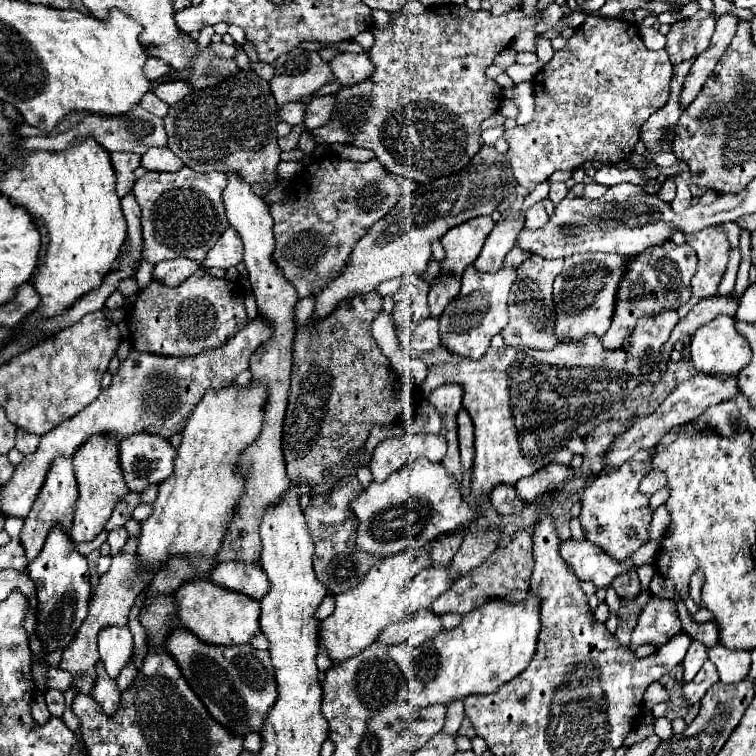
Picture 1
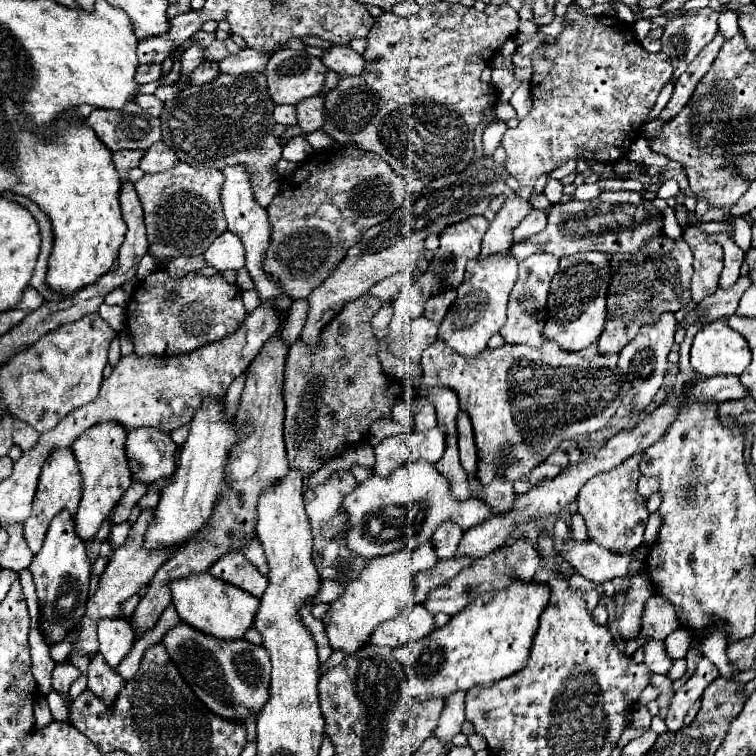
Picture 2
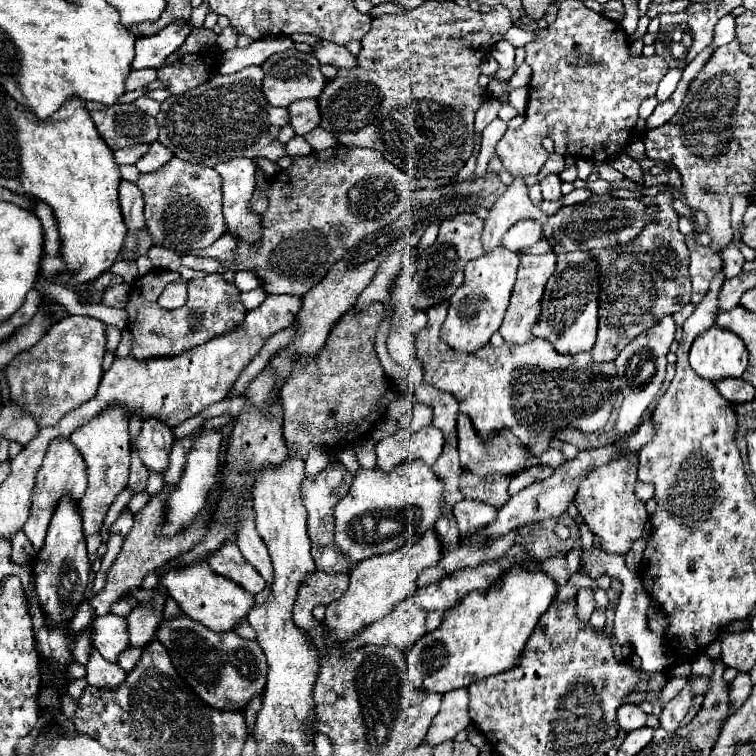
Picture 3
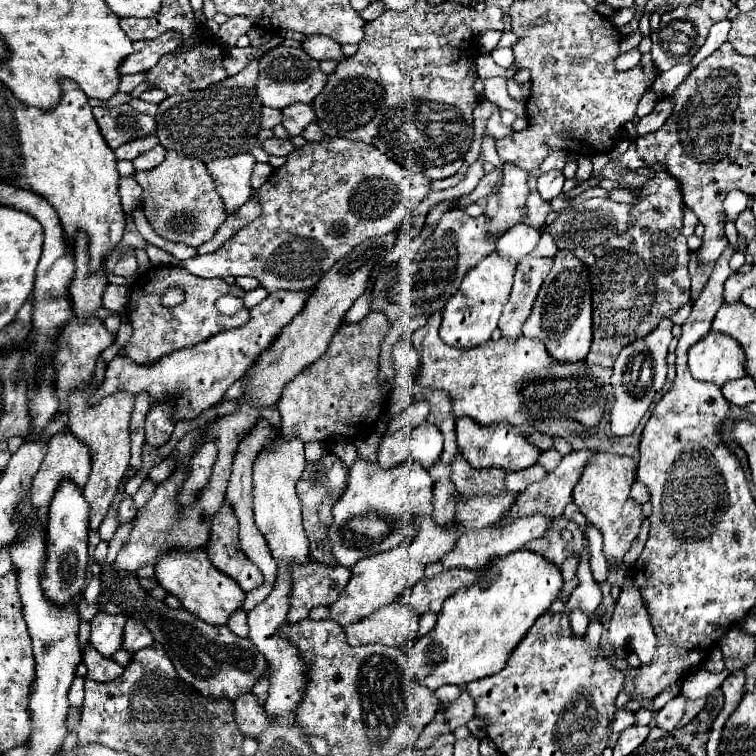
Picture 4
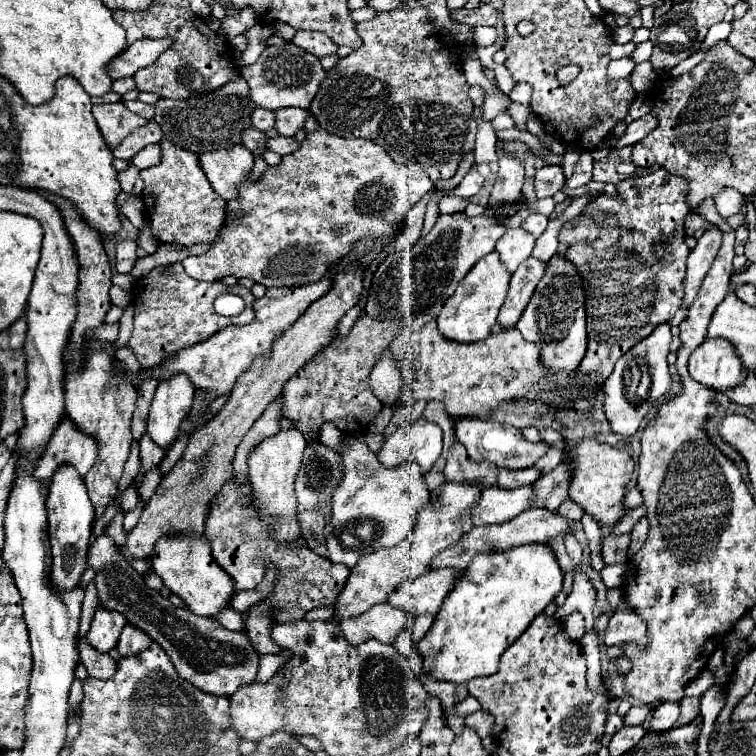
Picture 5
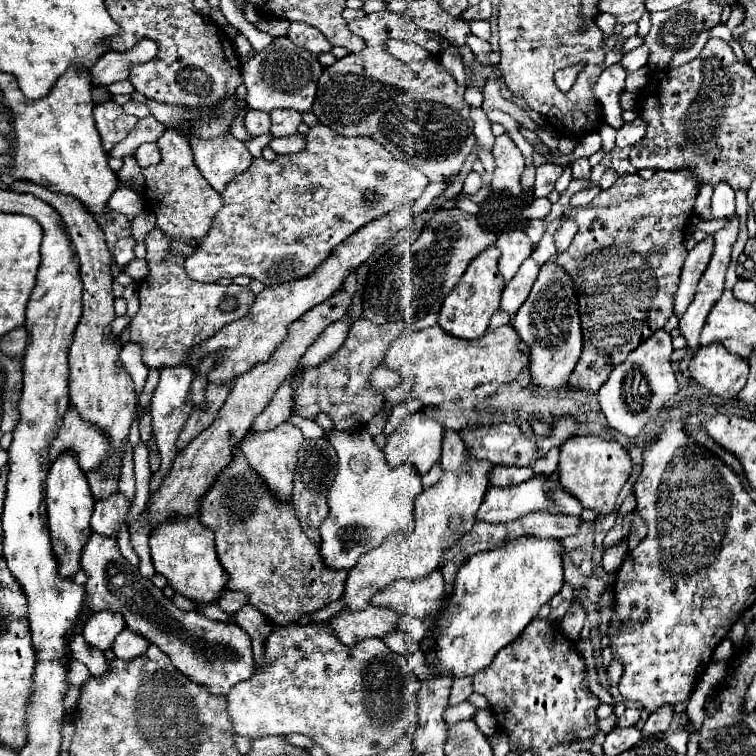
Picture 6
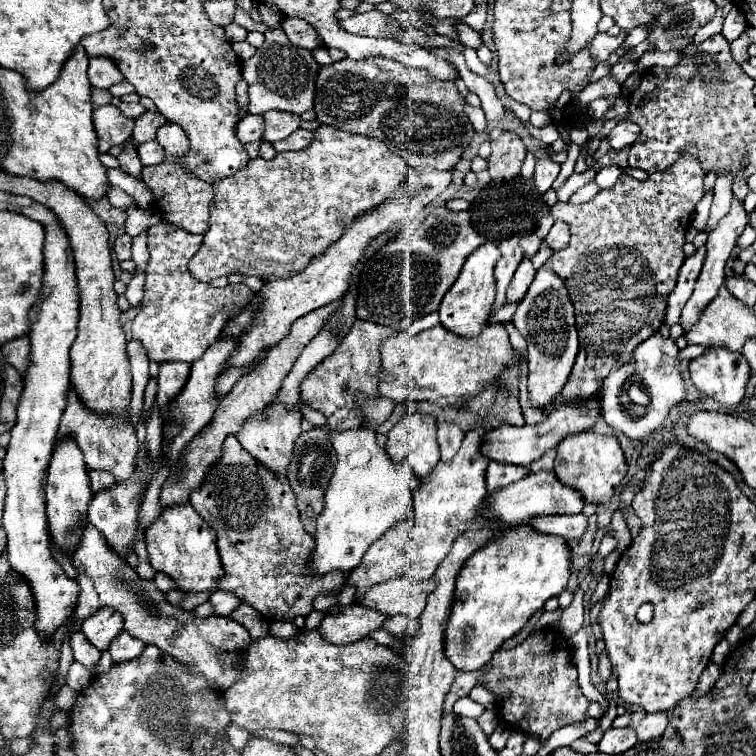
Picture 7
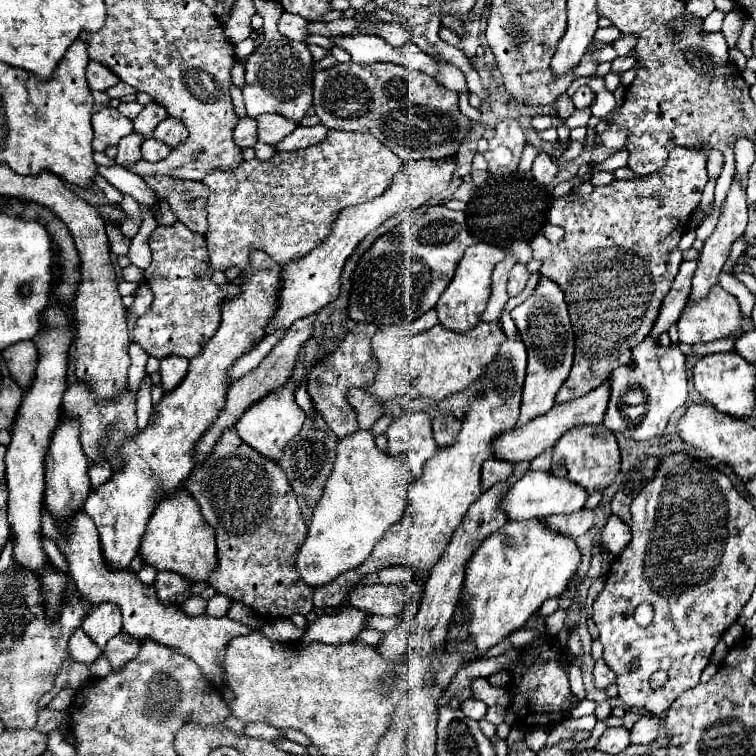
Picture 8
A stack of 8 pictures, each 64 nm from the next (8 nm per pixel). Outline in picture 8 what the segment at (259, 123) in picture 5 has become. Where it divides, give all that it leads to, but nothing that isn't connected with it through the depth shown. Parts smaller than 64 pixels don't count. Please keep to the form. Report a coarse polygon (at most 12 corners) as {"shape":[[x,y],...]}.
{"shape":[[244,118],[234,128],[238,148],[256,144],[256,120]]}

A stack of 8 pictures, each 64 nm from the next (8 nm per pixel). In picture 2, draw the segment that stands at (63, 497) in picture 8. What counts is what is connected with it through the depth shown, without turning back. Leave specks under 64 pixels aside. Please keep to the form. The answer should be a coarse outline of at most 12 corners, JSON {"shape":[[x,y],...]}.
{"shape":[[68,510],[34,556],[46,644],[80,624],[90,560]]}

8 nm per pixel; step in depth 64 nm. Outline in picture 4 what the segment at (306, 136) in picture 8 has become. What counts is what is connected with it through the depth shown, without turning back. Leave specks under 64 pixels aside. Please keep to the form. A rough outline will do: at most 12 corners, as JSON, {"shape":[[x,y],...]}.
{"shape":[[264,140],[268,154],[288,156],[294,150],[290,140]]}

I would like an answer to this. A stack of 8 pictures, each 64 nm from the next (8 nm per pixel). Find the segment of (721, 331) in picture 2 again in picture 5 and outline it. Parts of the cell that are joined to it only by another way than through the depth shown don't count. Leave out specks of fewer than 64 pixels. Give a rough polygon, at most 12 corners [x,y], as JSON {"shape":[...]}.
{"shape":[[704,340],[688,368],[714,392],[734,390],[748,376],[732,344]]}

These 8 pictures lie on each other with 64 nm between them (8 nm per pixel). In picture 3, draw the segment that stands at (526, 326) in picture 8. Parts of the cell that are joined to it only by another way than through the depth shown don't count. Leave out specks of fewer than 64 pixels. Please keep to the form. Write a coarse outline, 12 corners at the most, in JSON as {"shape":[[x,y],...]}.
{"shape":[[558,254],[532,334],[564,356],[596,342],[598,266]]}

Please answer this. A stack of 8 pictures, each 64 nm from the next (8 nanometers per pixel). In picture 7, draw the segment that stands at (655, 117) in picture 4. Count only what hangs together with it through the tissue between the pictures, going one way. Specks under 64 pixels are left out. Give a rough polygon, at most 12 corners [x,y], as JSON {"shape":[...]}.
{"shape":[[618,122],[606,136],[614,150],[630,146],[640,128],[630,122]]}

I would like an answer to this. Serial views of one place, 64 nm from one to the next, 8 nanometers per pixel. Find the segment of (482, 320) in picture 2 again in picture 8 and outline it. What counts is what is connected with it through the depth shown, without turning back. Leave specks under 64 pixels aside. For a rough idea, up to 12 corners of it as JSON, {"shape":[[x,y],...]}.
{"shape":[[478,242],[456,266],[436,312],[468,332],[480,322],[490,276],[506,252]]}

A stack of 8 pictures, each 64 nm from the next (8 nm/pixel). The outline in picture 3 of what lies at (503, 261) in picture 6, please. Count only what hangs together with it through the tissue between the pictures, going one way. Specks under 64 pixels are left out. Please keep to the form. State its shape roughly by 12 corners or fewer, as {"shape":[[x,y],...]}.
{"shape":[[520,220],[504,234],[502,248],[518,254],[542,238],[542,224]]}

